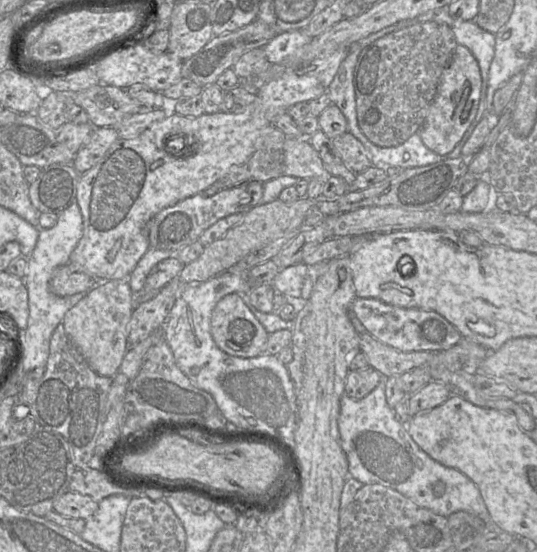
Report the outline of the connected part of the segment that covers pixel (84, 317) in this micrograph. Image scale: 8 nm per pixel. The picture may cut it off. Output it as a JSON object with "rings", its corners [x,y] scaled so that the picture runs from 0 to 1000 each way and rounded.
{"rings":[[[236,505],[182,511],[115,580],[123,605],[156,647],[168,667],[196,683],[222,674],[229,647],[242,629],[238,587],[251,558],[251,534]]]}

